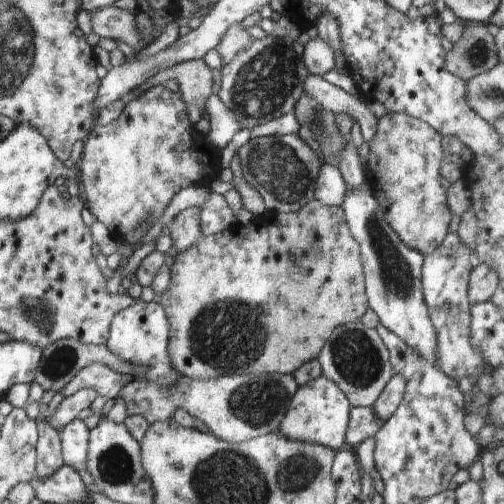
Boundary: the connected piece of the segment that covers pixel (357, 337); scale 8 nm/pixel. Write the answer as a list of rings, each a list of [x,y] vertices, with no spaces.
[[[361,320],[337,326],[317,359],[323,375],[339,386],[349,400],[350,407],[372,409],[381,390],[394,374],[387,346],[384,346],[375,328],[368,328]]]

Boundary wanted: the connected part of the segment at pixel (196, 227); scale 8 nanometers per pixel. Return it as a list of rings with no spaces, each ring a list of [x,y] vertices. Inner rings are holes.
[[[185,208],[174,217],[169,226],[170,238],[172,238],[172,242],[179,252],[186,251],[202,235],[199,221],[200,213],[199,208]]]

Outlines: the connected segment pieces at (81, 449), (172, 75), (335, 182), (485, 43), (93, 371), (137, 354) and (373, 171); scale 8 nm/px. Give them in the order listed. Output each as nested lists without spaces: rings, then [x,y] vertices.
[[[74,419],[61,428],[61,449],[66,465],[87,470],[89,429],[81,419]]]
[[[203,59],[182,61],[152,78],[148,78],[139,89],[123,94],[121,100],[127,105],[150,87],[164,84],[167,80],[178,83],[179,94],[185,102],[189,122],[195,125],[205,114],[205,102],[212,93],[212,74]]]
[[[324,163],[319,168],[315,199],[323,205],[340,207],[346,195],[346,185],[338,167]]]
[[[467,24],[460,39],[446,53],[444,68],[467,82],[481,72],[494,68],[499,62],[495,38],[488,31],[487,24]]]
[[[87,364],[73,376],[73,379],[60,391],[60,394],[67,397],[80,389],[92,389],[100,396],[116,400],[121,388],[124,386],[120,382],[120,377],[120,373],[109,369],[103,364]]]
[[[139,298],[128,308],[118,311],[109,326],[106,346],[123,361],[132,365],[146,367],[134,380],[150,381],[158,385],[171,387],[179,381],[179,372],[171,365],[167,344],[169,339],[169,322],[163,306],[159,302],[144,302]]]
[[[388,113],[377,120],[377,129],[369,142],[369,154],[365,165],[365,180],[380,205],[384,220],[409,249],[417,250],[424,256],[440,246],[448,234],[448,225],[452,218],[447,205],[447,192],[440,184],[442,176],[439,170],[444,159],[441,138],[442,135],[423,120],[409,117],[406,113]]]

